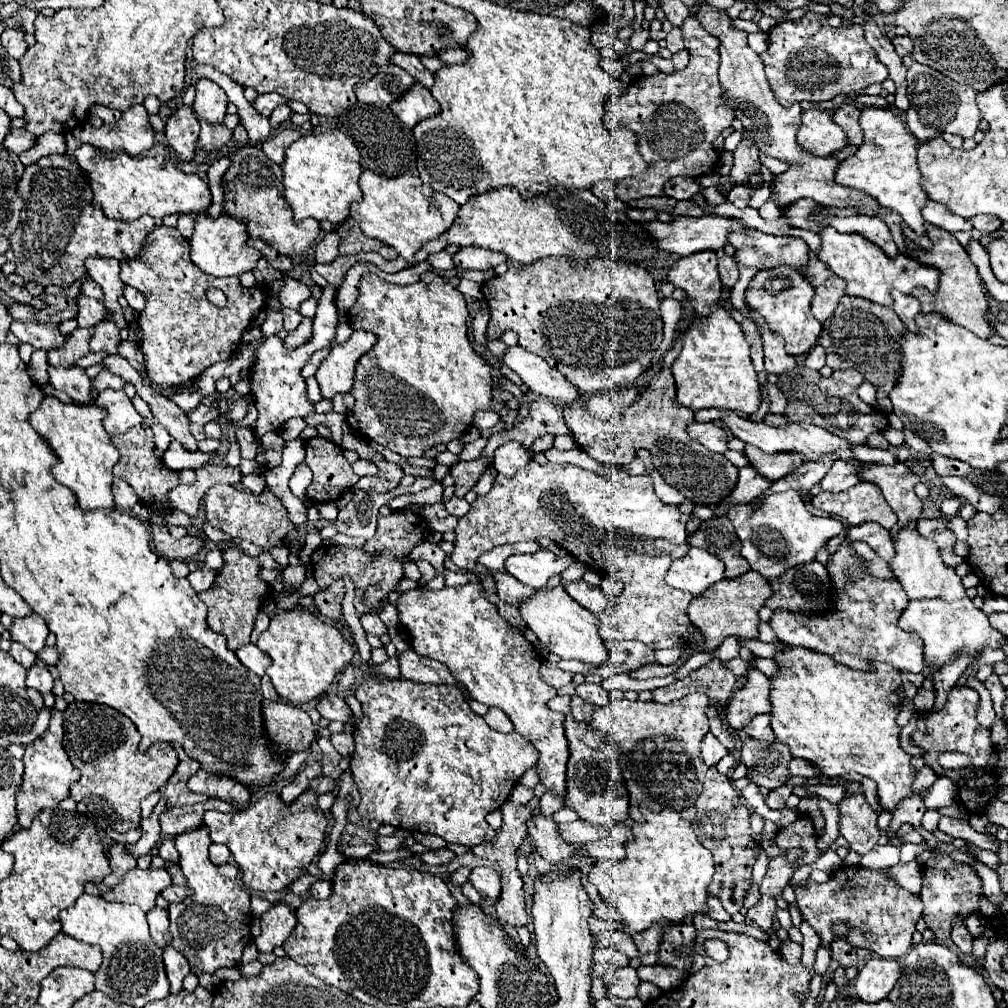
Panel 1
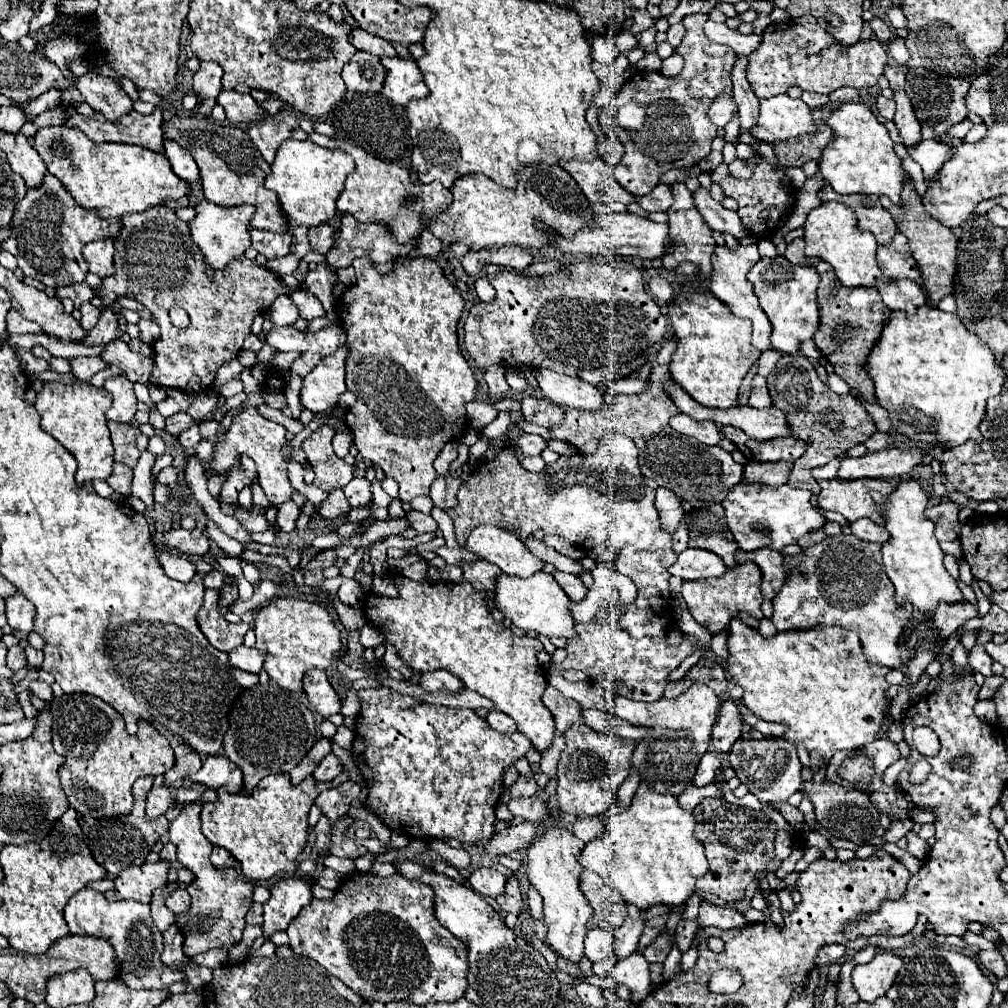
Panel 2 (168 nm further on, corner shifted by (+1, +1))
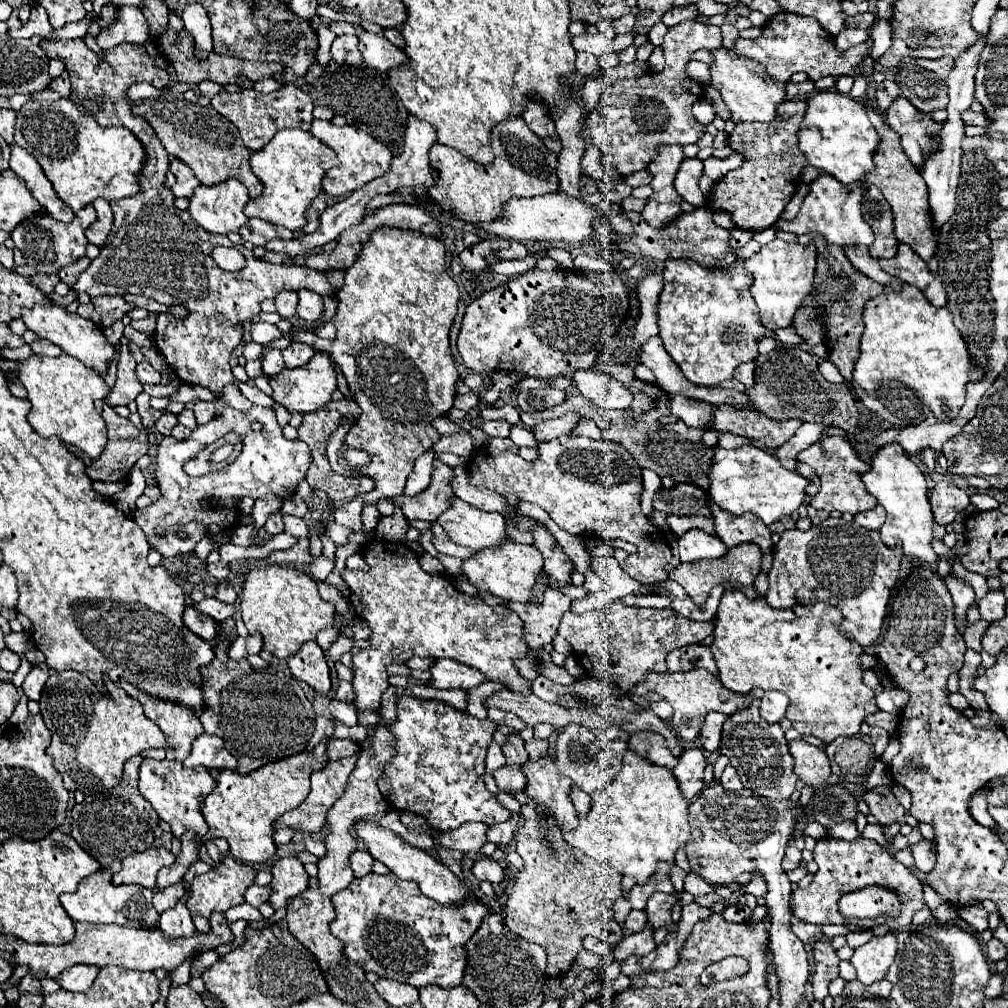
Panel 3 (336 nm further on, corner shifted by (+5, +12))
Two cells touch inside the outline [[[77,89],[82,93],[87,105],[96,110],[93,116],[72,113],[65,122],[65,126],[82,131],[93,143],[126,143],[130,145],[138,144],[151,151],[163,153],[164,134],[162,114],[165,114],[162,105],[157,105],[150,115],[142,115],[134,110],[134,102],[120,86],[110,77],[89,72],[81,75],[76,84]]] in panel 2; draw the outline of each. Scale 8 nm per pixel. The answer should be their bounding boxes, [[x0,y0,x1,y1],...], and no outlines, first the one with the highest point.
[[76,72,134,123],[65,105,165,153]]

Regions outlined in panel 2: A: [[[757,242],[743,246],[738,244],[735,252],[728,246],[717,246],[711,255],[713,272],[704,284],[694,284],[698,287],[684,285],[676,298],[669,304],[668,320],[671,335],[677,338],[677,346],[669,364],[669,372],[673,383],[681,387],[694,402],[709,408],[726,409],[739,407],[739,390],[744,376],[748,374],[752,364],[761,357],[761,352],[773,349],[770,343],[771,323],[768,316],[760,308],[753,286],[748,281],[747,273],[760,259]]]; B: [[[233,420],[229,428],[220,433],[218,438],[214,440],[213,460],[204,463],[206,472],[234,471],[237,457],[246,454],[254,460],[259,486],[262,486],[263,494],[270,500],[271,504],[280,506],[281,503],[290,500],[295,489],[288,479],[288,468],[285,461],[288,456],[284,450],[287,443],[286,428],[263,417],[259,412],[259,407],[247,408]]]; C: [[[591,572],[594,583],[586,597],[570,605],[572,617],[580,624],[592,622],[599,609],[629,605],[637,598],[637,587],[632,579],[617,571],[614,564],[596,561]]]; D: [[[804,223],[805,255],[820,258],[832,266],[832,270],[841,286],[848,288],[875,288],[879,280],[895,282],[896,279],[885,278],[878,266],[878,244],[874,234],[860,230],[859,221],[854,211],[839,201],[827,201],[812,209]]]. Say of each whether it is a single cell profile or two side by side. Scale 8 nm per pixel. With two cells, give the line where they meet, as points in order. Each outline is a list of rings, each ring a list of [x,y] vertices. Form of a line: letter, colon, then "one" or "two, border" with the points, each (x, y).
A: two, border (705, 284), (737, 316), (745, 317), (752, 323), (750, 339), (760, 352)
B: one
C: one
D: one

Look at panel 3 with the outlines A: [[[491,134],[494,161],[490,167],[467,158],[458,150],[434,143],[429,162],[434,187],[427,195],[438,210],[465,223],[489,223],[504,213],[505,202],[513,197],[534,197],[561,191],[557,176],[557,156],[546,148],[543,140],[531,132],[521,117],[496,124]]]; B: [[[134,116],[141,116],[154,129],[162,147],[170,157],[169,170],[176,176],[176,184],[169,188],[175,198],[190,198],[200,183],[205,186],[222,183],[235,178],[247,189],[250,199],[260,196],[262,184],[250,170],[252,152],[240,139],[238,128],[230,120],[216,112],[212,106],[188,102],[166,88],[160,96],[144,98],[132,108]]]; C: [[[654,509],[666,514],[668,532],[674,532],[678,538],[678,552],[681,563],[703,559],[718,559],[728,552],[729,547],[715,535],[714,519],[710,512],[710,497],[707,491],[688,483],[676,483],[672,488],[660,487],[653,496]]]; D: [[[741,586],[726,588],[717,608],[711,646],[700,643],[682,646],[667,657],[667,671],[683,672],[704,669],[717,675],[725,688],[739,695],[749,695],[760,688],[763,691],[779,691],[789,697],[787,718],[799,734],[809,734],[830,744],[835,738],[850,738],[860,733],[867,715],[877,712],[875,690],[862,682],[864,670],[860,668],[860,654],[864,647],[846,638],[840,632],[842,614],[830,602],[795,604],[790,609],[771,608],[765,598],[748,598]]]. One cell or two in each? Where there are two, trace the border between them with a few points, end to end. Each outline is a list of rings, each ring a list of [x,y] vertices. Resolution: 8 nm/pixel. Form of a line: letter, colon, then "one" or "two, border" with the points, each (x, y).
A: one
B: two, border (171, 159), (176, 158), (183, 161), (200, 182)
C: two, border (714, 533), (705, 531), (700, 527), (692, 527), (680, 536)
D: two, border (709, 646), (713, 660), (717, 674)

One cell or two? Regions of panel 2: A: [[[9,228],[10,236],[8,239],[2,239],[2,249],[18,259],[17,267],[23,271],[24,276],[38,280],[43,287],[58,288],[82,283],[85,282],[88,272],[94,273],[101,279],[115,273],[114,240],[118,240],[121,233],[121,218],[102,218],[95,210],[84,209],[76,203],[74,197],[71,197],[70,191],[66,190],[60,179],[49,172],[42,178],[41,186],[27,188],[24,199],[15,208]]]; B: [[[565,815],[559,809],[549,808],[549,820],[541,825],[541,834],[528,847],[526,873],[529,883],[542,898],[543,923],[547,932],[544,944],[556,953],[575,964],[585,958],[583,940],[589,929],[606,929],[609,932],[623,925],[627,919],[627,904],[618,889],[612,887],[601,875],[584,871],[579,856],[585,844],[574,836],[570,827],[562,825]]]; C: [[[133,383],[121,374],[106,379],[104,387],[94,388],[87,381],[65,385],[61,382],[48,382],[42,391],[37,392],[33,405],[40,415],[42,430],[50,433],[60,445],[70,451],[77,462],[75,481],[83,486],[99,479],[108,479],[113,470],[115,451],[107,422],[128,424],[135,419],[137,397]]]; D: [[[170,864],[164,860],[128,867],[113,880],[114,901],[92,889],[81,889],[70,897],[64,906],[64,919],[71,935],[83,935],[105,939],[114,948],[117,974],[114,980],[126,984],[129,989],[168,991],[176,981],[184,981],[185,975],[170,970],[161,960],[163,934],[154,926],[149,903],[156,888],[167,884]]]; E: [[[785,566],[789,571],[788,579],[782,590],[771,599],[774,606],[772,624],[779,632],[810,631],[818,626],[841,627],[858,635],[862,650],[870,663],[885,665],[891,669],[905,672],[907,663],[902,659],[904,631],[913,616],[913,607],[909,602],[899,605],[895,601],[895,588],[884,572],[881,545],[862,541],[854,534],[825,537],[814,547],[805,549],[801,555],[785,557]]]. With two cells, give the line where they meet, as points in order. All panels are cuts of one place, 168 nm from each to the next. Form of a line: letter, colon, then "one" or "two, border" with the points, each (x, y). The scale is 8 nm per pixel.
A: two, border (113, 240), (111, 238), (100, 238), (88, 242), (82, 248), (81, 254), (88, 271)
B: two, border (584, 871), (579, 876), (579, 888), (592, 908), (591, 917), (587, 922), (589, 928)
C: two, border (102, 388), (109, 394), (112, 400), (111, 405), (104, 414), (107, 421)
D: two, border (115, 900), (133, 899), (148, 904)
E: one

